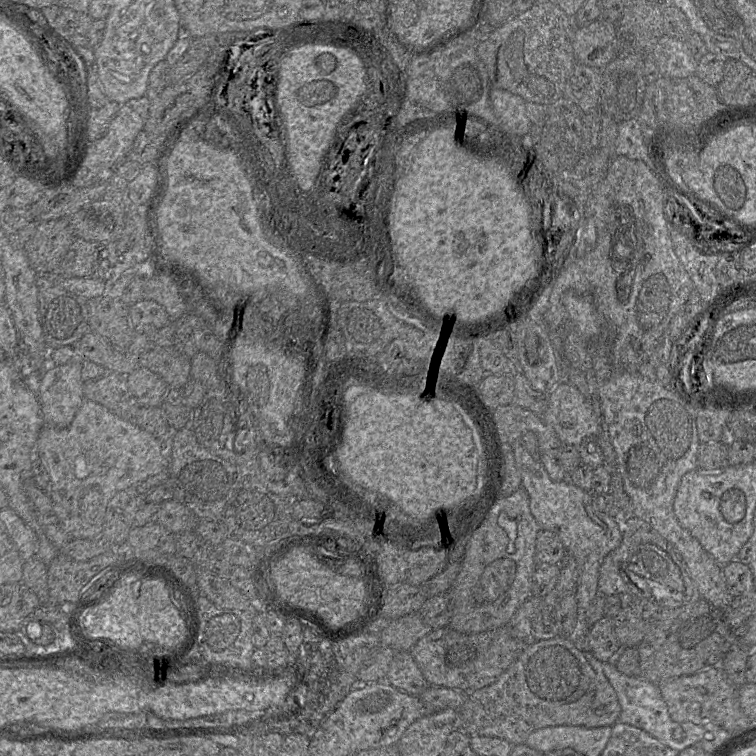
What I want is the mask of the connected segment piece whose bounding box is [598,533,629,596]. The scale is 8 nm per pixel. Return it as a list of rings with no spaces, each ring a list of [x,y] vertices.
[[[627,534],[621,545],[607,554],[601,562],[598,577],[598,593],[604,596],[629,592],[620,575],[621,564],[627,561]]]

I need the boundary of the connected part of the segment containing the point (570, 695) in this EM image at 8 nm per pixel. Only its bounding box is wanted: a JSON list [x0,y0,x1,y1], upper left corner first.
[457,636,621,745]

